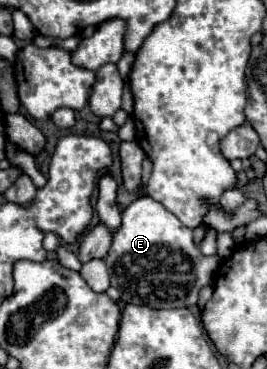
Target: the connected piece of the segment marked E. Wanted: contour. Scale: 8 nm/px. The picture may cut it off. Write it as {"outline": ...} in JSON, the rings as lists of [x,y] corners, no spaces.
{"outline":[[[141,197],[123,211],[123,225],[113,237],[105,263],[111,285],[121,291],[123,301],[151,309],[195,305],[199,289],[213,281],[219,267],[217,257],[201,255],[199,247],[193,243],[193,231],[151,197]]]}

